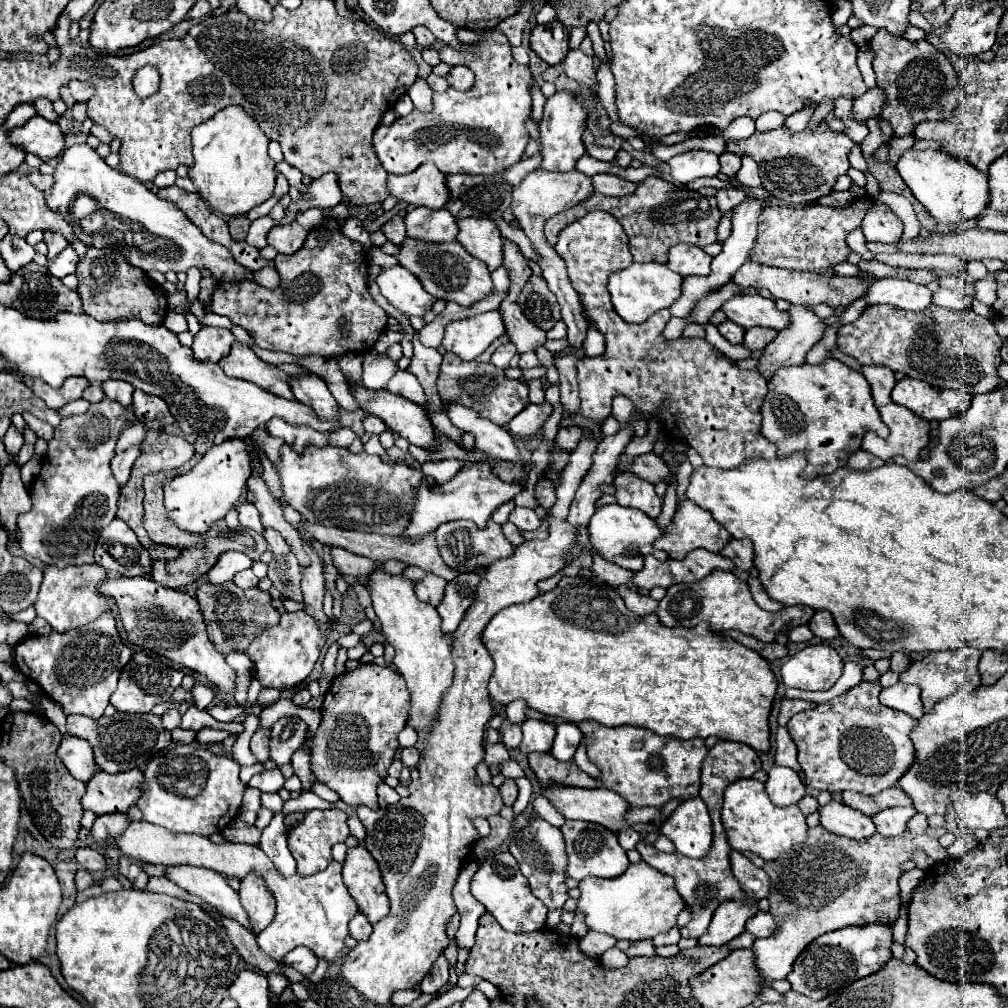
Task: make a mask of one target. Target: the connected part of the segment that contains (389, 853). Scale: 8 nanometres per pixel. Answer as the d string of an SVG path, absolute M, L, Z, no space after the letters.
M546 516L546 520L550 522L548 538L524 542L510 558L496 560L486 568L472 606L452 634L452 686L444 692L436 726L426 734L422 762L418 764L420 780L410 782L410 796L386 810L356 808L356 816L368 834L364 846L380 864L392 904L390 914L374 924L372 936L356 944L342 960L342 980L356 988L370 1006L388 1006L396 990L410 990L420 984L448 946L446 924L456 912L452 886L462 870L462 860L470 854L470 846L480 840L472 818L488 818L504 806L498 788L492 784L474 784L474 768L484 760L484 728L492 718L486 686L494 670L480 634L498 610L536 598L540 594L536 584L566 566L562 560L566 552L572 552L574 558L580 556L582 544L574 526L552 516Z

